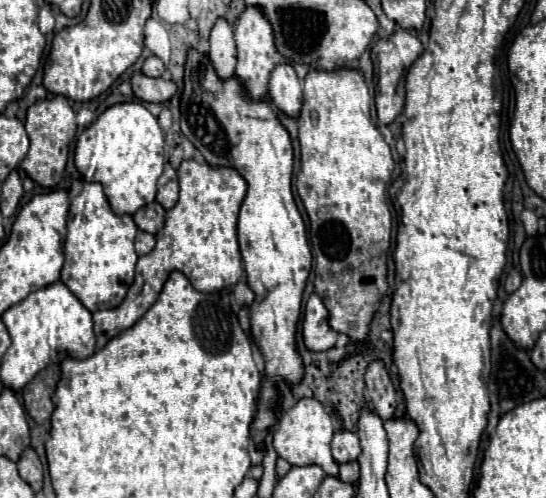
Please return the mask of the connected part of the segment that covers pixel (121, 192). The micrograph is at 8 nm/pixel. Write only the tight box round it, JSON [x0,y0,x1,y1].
[75,102,163,216]

